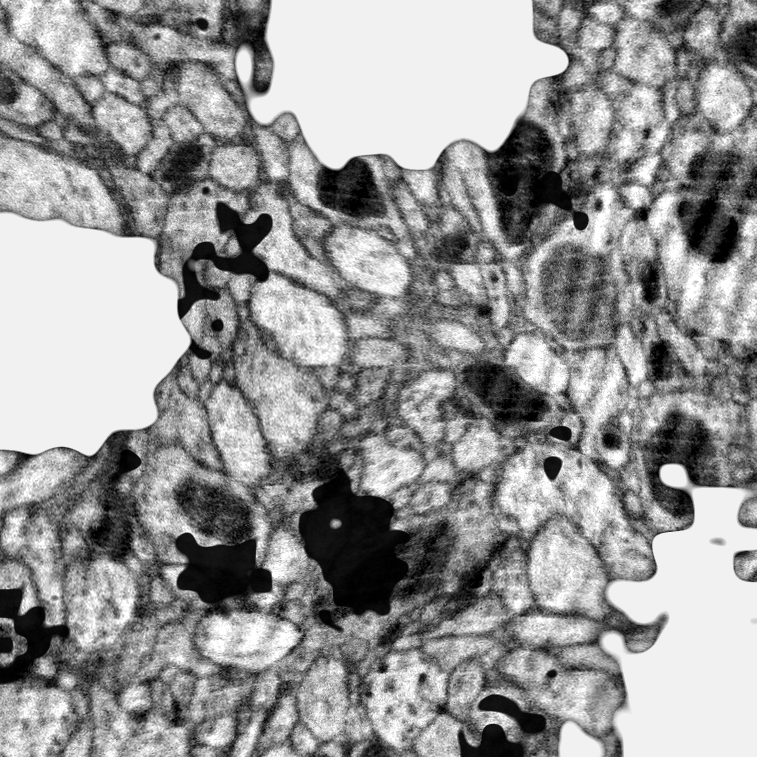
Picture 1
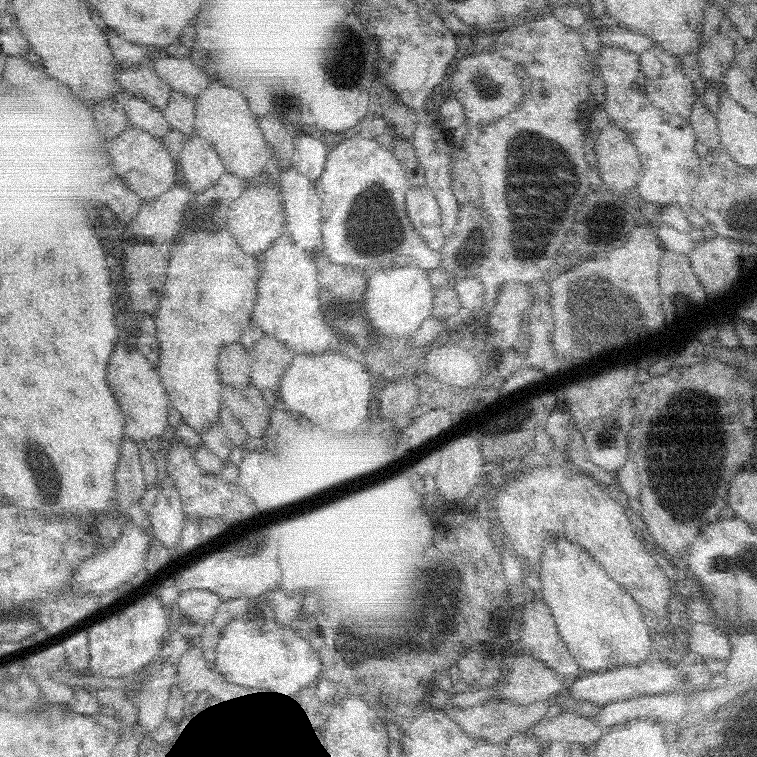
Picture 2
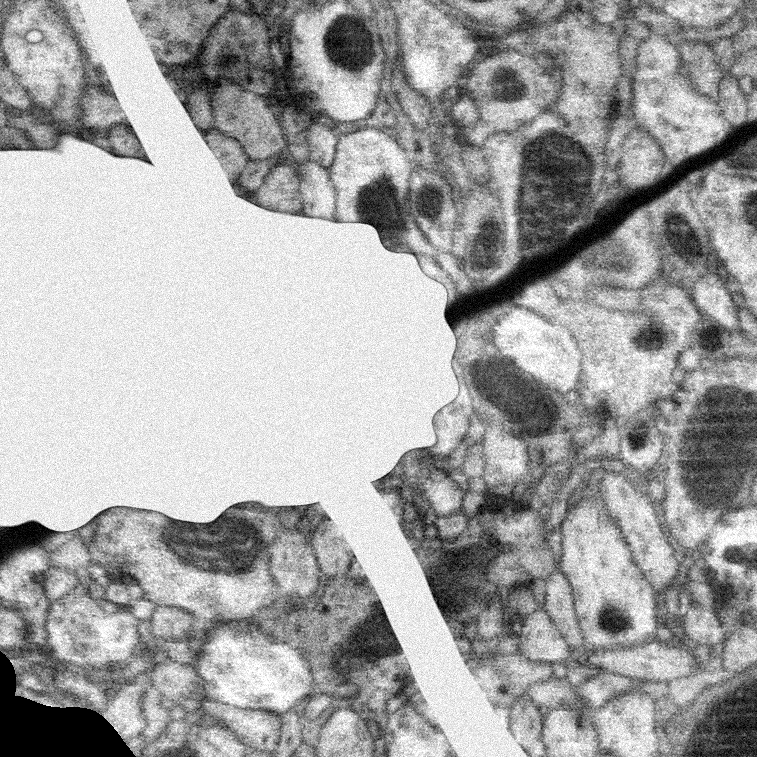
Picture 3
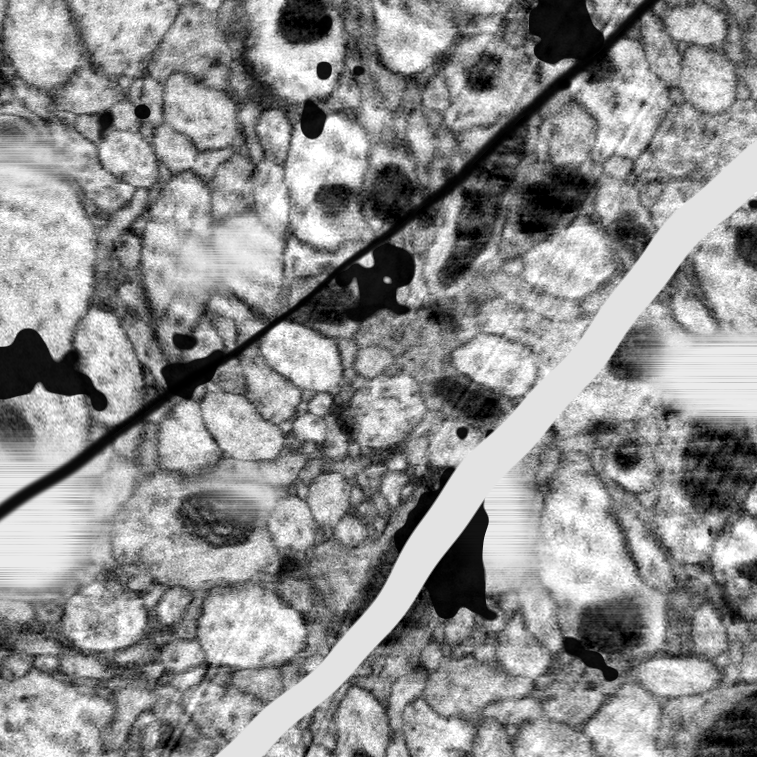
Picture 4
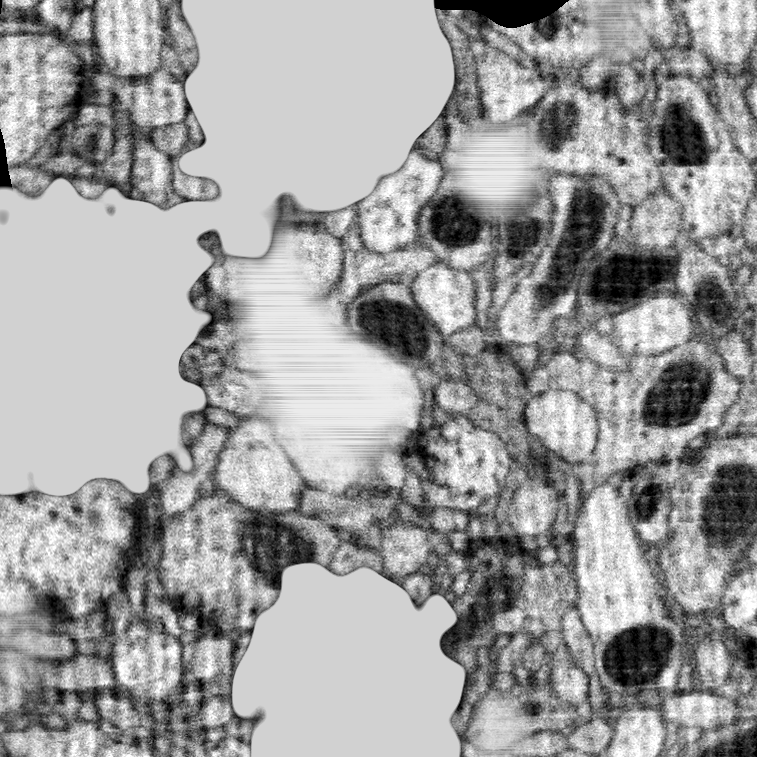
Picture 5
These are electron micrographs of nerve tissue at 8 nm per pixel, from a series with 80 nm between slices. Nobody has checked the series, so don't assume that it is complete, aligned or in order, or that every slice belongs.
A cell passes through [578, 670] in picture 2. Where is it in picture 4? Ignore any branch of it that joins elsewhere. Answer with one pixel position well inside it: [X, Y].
[538, 606]

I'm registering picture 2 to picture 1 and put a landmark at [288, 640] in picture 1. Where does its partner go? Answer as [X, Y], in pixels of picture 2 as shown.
[312, 674]

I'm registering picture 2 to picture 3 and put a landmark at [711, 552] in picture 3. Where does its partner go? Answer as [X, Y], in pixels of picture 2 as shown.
[695, 563]

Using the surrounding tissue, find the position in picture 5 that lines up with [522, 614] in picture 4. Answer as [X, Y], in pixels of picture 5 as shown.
[565, 656]

